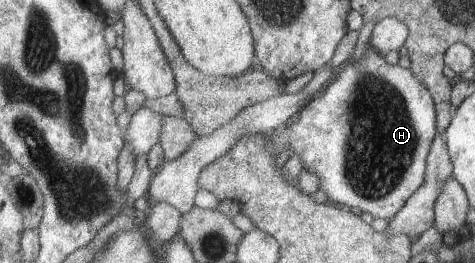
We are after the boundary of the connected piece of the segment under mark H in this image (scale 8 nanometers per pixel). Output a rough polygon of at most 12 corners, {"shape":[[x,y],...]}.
{"shape":[[368,44],[290,126],[327,202],[393,218],[426,182],[438,110]]}

